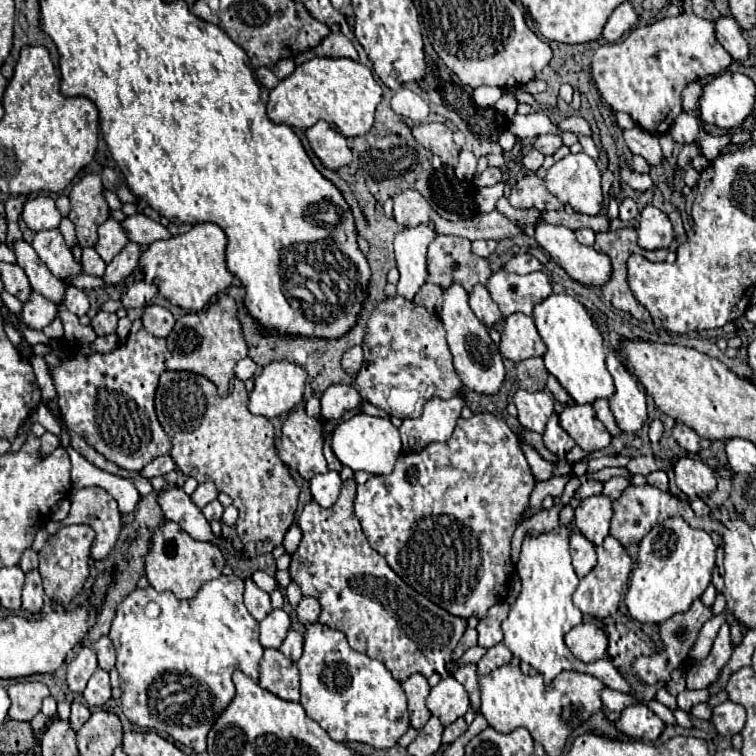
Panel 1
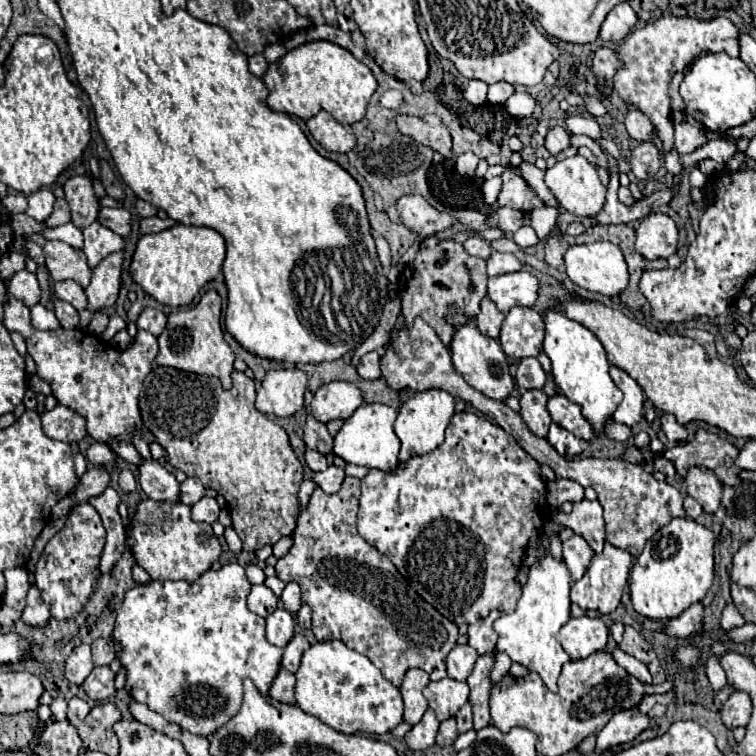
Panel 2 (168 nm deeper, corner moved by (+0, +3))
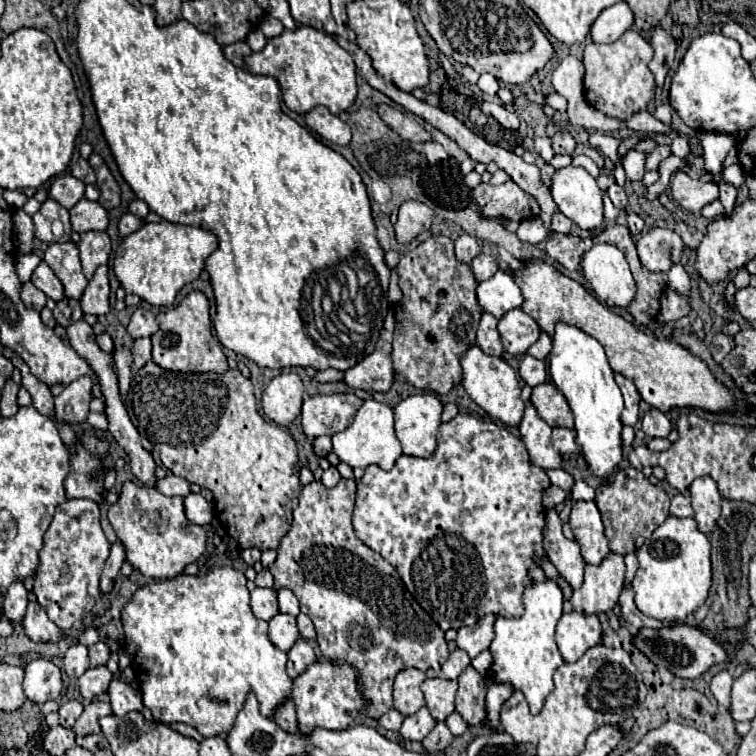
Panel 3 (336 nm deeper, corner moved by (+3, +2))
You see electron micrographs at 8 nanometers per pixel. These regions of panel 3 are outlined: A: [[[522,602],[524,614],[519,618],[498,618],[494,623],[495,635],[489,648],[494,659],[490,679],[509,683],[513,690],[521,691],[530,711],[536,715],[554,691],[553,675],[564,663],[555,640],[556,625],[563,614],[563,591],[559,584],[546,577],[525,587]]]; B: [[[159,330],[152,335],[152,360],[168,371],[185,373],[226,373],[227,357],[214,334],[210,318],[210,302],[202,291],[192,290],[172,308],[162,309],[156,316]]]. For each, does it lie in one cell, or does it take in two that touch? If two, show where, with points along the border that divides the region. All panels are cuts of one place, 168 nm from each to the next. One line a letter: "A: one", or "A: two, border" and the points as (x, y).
A: one
B: one

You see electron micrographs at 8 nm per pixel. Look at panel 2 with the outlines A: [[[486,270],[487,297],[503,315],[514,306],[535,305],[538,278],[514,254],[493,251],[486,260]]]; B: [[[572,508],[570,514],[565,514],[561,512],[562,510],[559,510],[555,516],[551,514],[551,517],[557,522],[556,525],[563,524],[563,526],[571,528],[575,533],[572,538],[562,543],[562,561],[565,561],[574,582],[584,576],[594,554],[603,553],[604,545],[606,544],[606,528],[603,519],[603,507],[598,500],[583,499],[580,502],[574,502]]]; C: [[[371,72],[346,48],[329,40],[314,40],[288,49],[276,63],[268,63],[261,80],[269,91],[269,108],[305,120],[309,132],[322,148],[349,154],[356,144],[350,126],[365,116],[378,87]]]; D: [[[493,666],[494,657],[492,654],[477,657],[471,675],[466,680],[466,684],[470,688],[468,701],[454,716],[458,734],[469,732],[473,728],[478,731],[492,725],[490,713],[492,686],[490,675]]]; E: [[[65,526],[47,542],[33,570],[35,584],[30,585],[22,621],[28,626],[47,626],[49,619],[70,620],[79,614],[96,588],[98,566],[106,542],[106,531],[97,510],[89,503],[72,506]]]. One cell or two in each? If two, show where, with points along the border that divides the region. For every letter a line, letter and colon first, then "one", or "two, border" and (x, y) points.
A: two, border (524, 267), (517, 271), (488, 277)
B: two, border (575, 534), (577, 533), (595, 553)
C: two, border (305, 120), (320, 109), (324, 109), (340, 123), (349, 127)
D: two, border (468, 700), (472, 711), (474, 727)
E: two, border (33, 585), (40, 593), (42, 602), (52, 617)

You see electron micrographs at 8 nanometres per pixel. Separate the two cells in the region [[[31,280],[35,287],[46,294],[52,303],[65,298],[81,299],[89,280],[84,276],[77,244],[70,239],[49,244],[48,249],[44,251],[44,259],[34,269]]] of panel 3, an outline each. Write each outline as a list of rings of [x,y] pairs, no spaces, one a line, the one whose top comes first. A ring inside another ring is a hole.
[[[70,239],[49,244],[43,261],[64,284],[65,298],[81,299],[89,280],[84,276],[77,244]]]
[[[43,260],[34,269],[31,280],[37,289],[40,289],[42,293],[48,296],[50,302],[55,303],[65,299],[64,284],[61,283],[60,279],[54,275],[48,264],[45,264]]]

